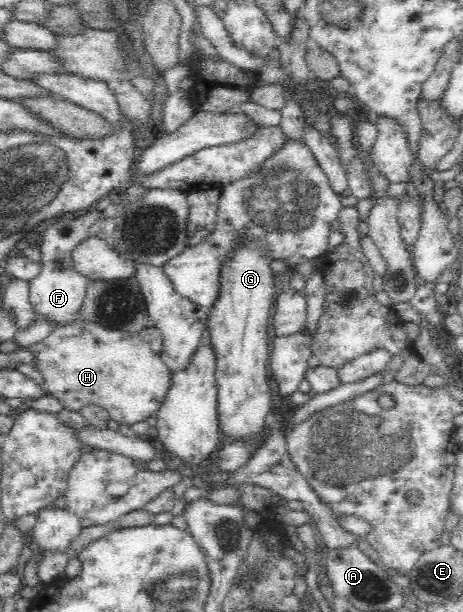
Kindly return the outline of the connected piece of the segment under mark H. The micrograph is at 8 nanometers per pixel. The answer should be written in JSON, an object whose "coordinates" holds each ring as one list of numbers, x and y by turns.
{"coordinates":[[76,319,54,329,44,341,27,348,33,353,34,367,42,374,46,394,60,400,66,410,82,410,86,404,97,404,106,409,111,420,120,425,132,425,146,421,148,416,157,414,171,384,171,370,142,339,141,334,130,331,110,330,100,324]]}

